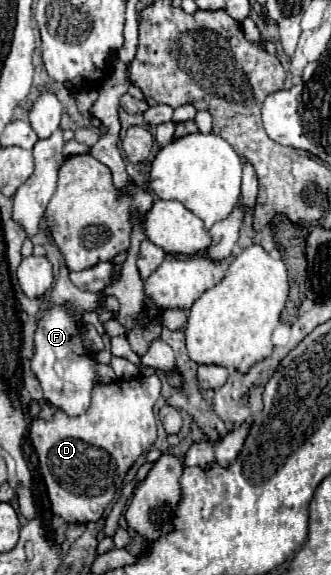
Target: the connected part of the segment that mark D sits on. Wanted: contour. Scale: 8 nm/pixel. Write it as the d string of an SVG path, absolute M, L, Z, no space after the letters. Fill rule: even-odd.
M136 376L92 388L90 408L80 416L68 416L56 408L50 422L32 420L30 440L38 454L52 512L66 522L96 522L114 500L126 472L142 452L156 442L154 404L160 398L160 378Z

